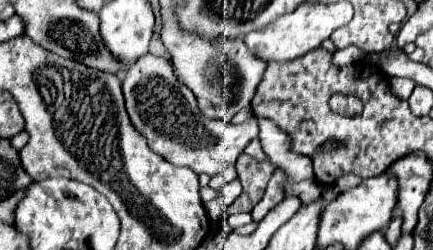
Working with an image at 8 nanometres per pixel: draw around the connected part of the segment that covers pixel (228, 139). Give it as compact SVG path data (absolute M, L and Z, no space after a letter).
M150 53L130 65L128 75L122 81L122 91L132 125L148 139L154 153L162 155L164 159L180 159L180 167L188 167L194 173L206 173L210 177L232 167L232 181L236 179L238 155L252 139L258 137L258 123L254 117L242 125L206 119L198 111L194 93L176 81L172 65L166 59Z

